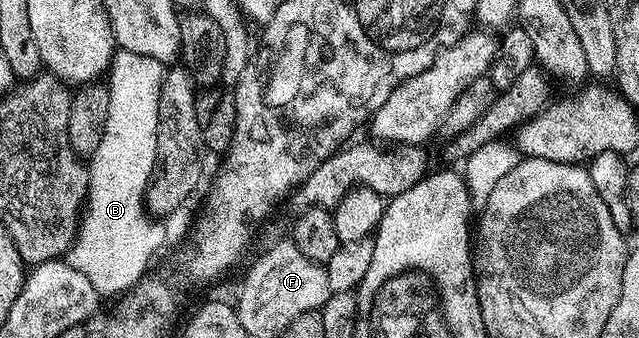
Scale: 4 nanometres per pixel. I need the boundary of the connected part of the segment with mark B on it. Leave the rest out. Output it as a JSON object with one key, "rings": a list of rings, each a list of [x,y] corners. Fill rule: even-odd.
{"rings":[[[118,49],[113,55],[113,65],[107,71],[107,85],[109,87],[109,95],[111,96],[111,108],[107,108],[107,124],[103,128],[103,140],[99,140],[99,148],[95,150],[88,159],[87,169],[89,171],[89,192],[87,201],[83,207],[83,213],[79,219],[77,228],[77,238],[73,242],[67,255],[67,261],[71,268],[75,268],[79,272],[83,272],[83,276],[87,276],[87,280],[91,280],[91,288],[95,288],[98,295],[117,294],[124,295],[133,289],[142,278],[146,277],[149,261],[153,258],[153,253],[161,246],[161,241],[165,238],[165,230],[160,221],[154,220],[147,213],[145,208],[145,189],[149,186],[149,177],[153,175],[153,165],[157,162],[157,124],[160,122],[159,116],[159,92],[161,85],[165,79],[166,63],[155,60],[151,56],[139,56],[139,52],[127,52]]]}

